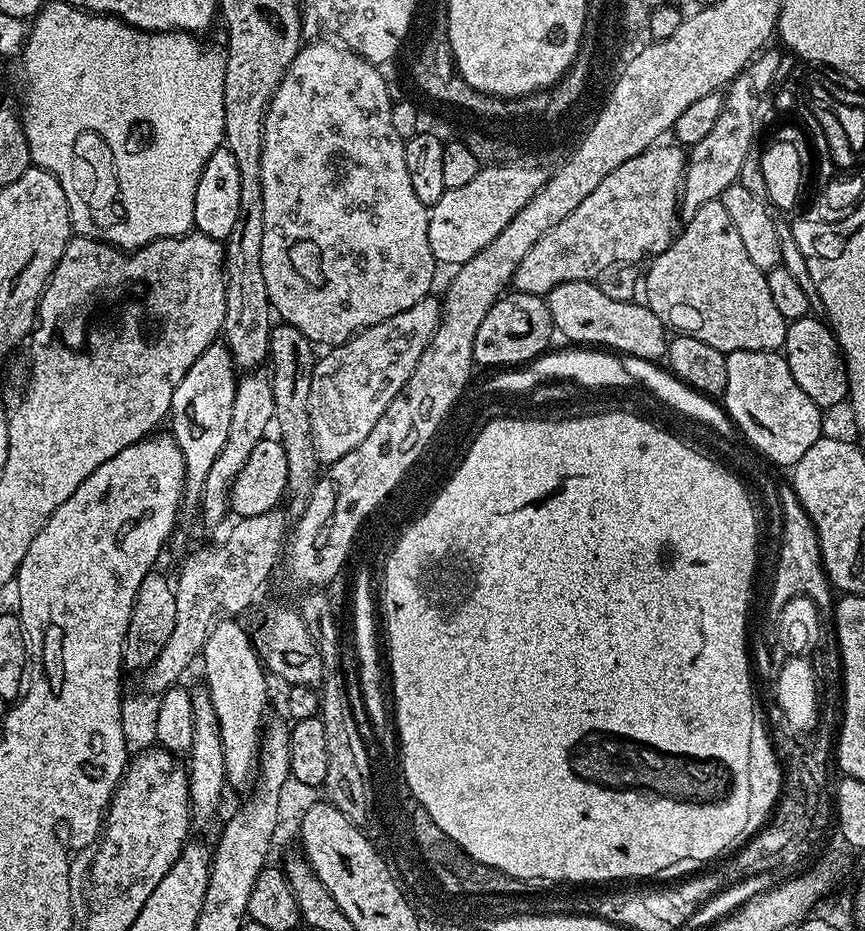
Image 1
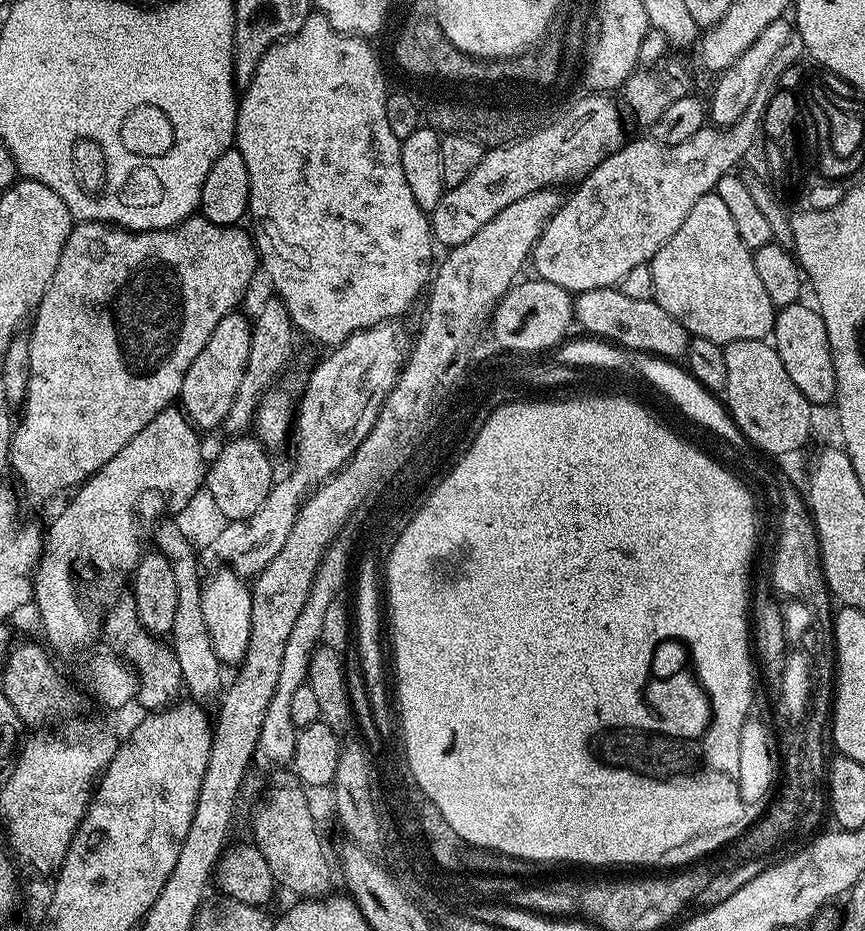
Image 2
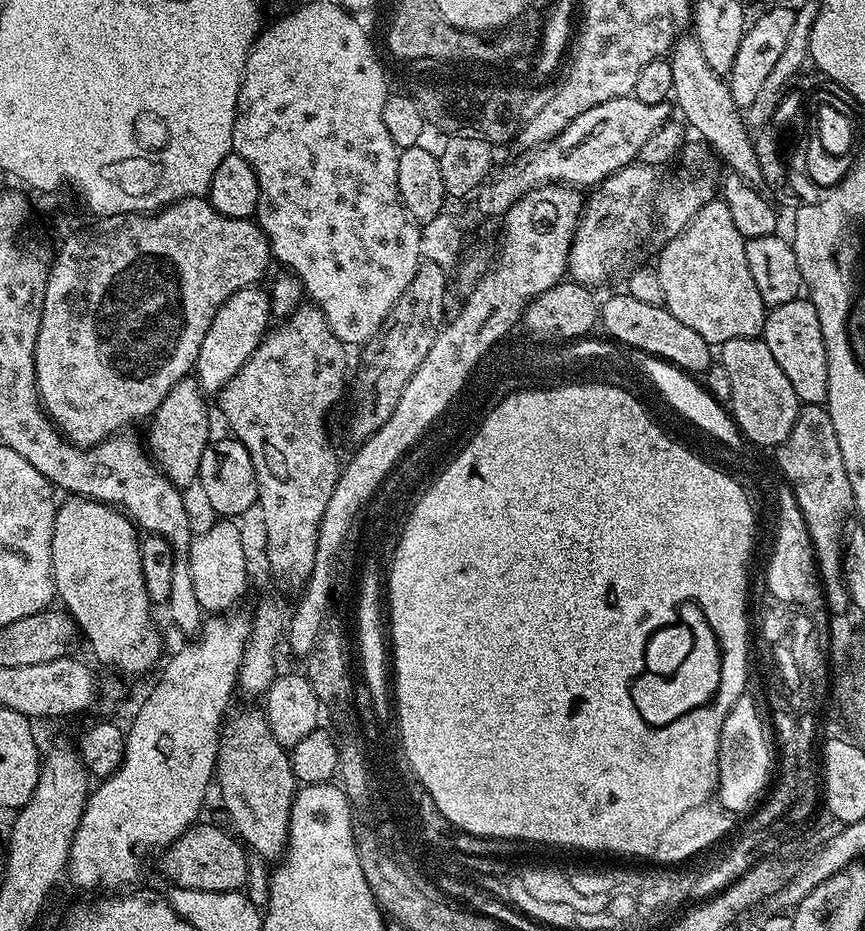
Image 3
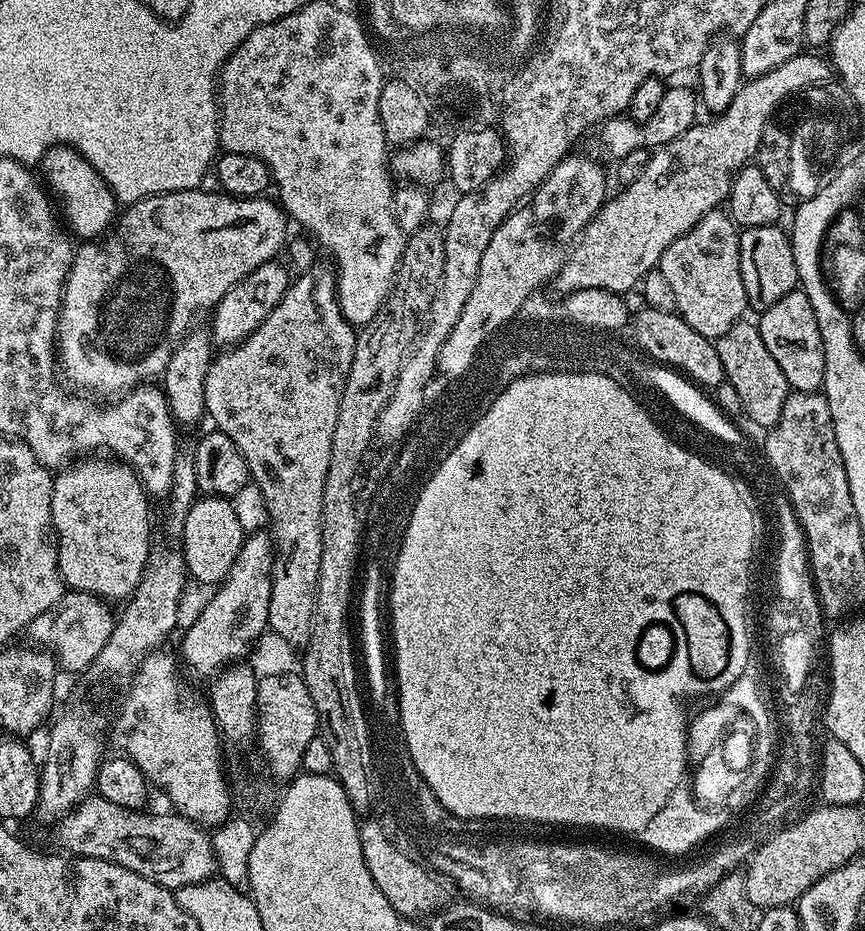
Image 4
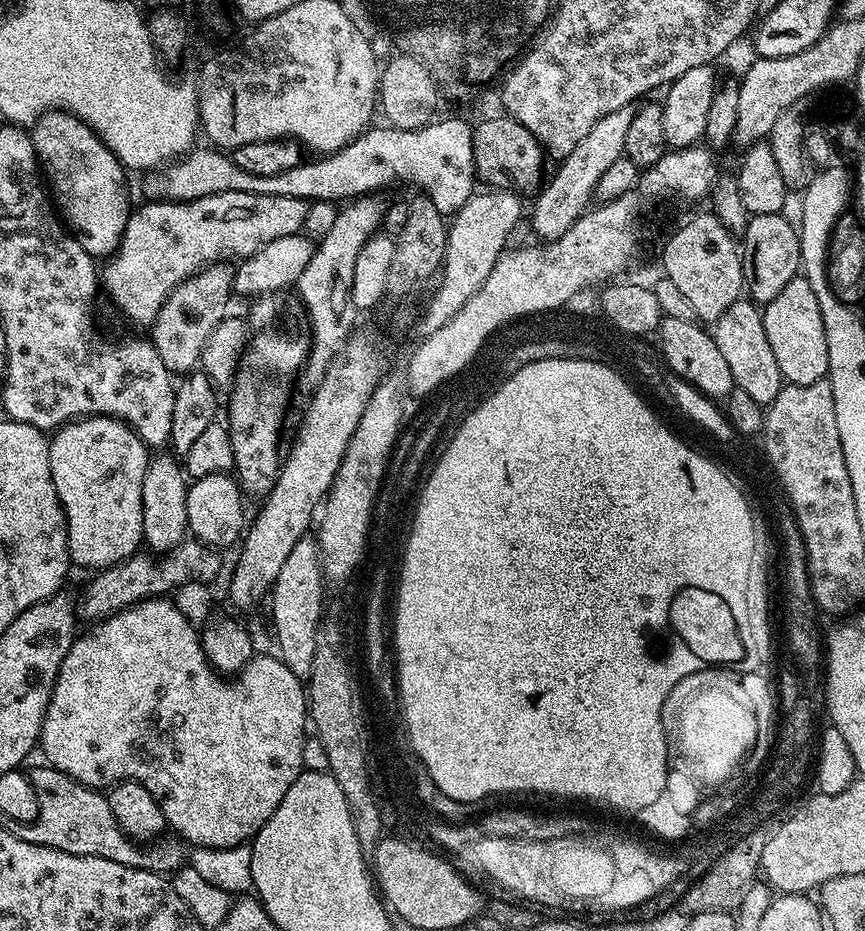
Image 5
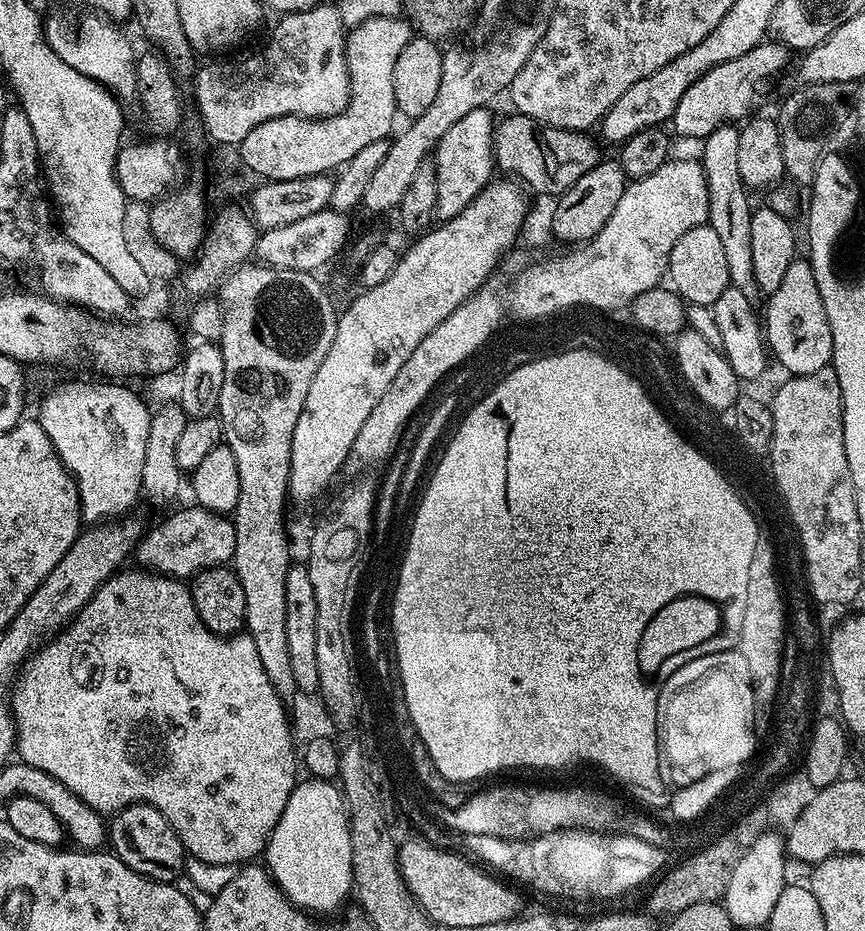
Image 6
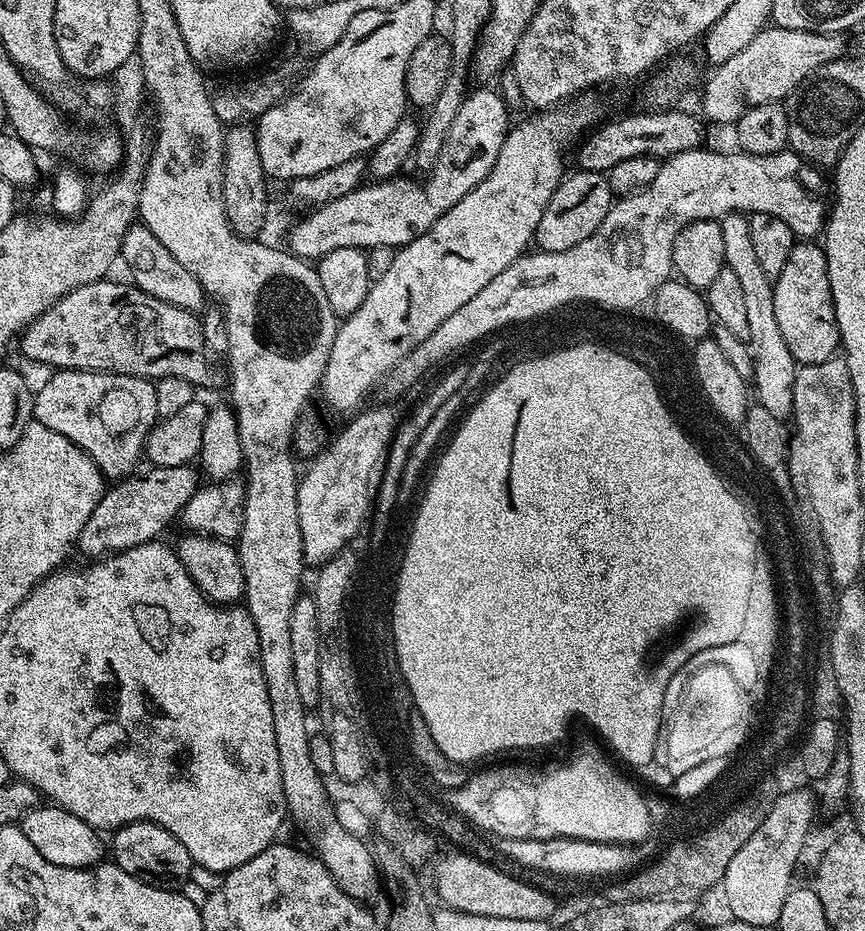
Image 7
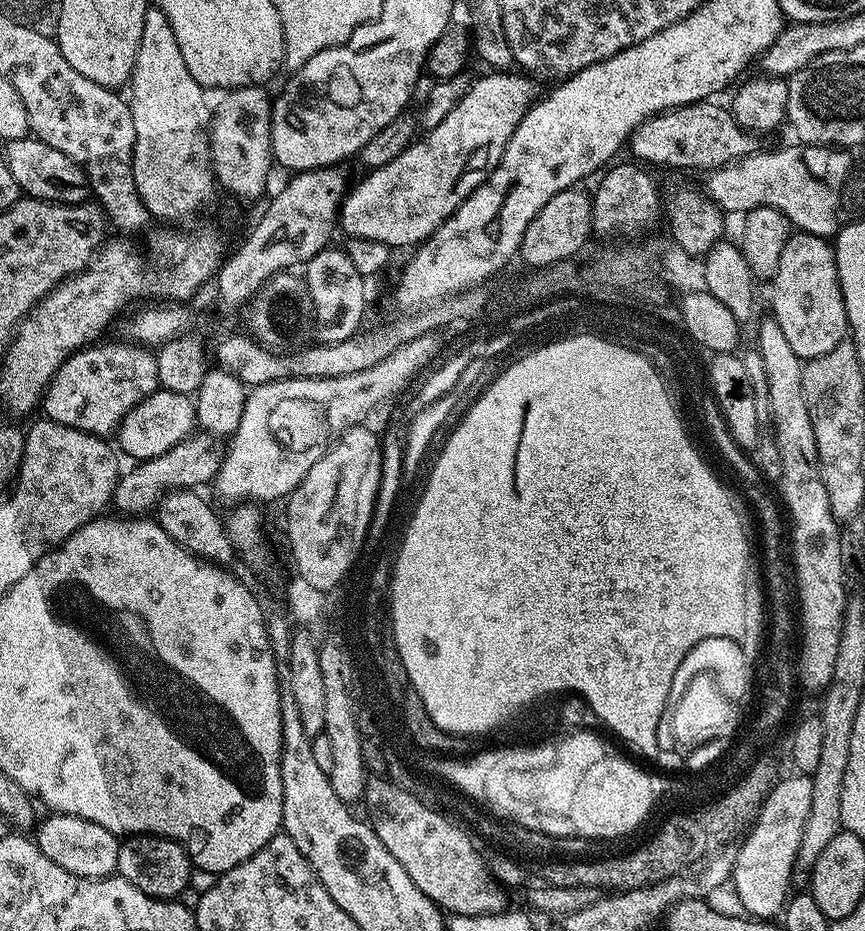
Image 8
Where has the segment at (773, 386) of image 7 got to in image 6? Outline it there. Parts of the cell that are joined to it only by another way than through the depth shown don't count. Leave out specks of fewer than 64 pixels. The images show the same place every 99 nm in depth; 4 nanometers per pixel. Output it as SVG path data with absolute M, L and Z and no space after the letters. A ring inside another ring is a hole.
M735 123L717 126L702 141L704 147L702 163L708 183L708 225L718 233L718 238L722 242L731 287L742 290L746 298L755 301L758 289L750 247L750 218L754 211L754 204L748 201L749 189L745 188L742 182L742 174L738 174L739 133L740 128Z

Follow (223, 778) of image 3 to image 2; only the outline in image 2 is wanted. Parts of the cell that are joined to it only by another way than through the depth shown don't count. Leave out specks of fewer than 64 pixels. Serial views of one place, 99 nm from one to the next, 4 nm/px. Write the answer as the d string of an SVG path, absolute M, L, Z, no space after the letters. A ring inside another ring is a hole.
M280 784L270 789L268 797L253 810L250 840L265 858L270 874L280 888L293 892L296 898L324 898L331 891L334 870L328 866L328 856L320 842L316 820L304 797L305 789L292 784Z

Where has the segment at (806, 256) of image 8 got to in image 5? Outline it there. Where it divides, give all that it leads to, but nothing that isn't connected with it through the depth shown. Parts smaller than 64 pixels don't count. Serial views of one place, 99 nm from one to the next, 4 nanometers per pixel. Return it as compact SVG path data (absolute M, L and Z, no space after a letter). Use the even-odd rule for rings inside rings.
M801 274L786 282L786 287L777 294L774 302L763 305L766 338L770 342L770 350L774 350L774 359L778 362L778 370L785 381L798 386L810 386L810 382L818 382L828 375L828 351L826 350L826 326L822 322L822 306L818 306L818 294L814 294L814 286L810 286L808 277Z

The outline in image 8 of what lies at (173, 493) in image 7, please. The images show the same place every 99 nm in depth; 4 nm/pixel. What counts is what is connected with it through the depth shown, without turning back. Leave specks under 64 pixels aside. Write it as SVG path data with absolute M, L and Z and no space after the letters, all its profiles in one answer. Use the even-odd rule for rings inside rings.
M203 430L193 431L178 446L166 450L166 454L158 454L158 458L139 461L135 466L123 473L116 481L114 508L117 513L128 518L140 518L151 513L169 490L190 488L203 489L203 484L211 485L216 479L218 470L224 461L225 445L217 437Z

